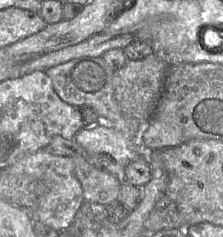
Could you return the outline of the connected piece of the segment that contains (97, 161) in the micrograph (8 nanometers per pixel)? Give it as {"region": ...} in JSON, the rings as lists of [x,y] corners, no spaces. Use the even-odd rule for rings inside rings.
{"region":[[[55,136],[45,150],[53,155],[66,156],[73,159],[75,175],[81,183],[83,197],[86,202],[109,205],[118,201],[121,184],[126,182],[125,165],[116,162],[106,154],[88,153],[74,138]]]}

